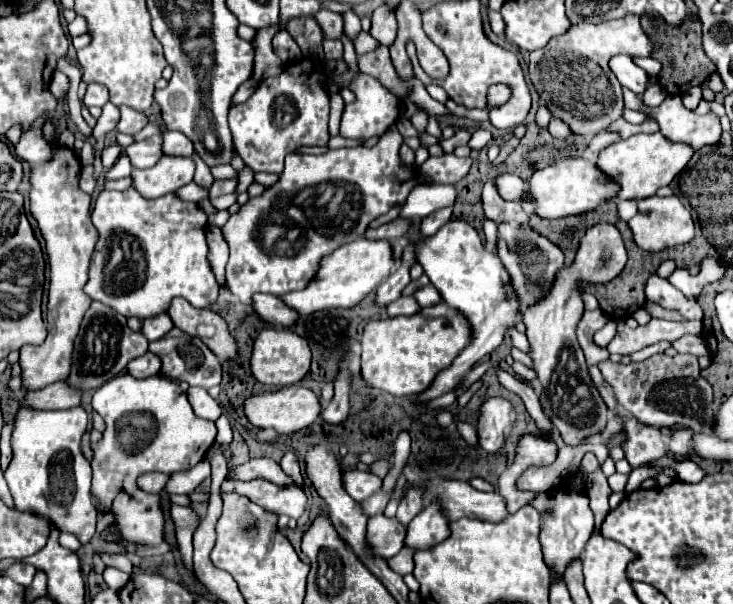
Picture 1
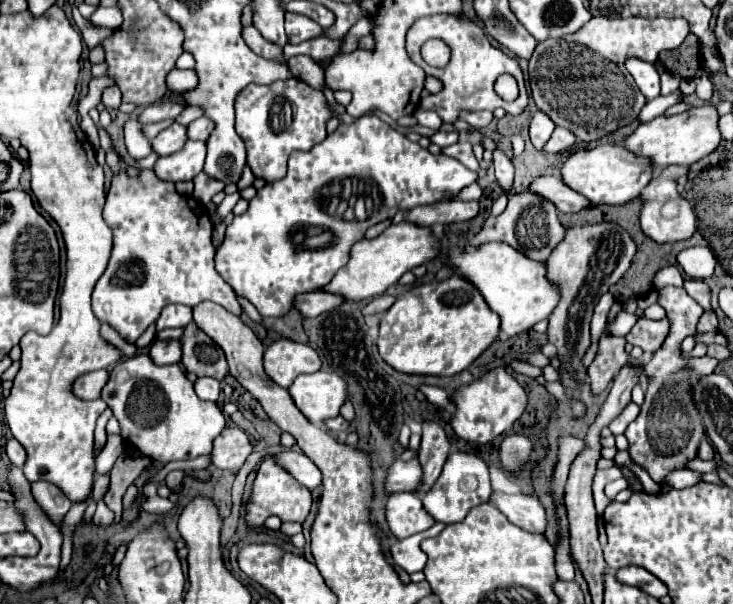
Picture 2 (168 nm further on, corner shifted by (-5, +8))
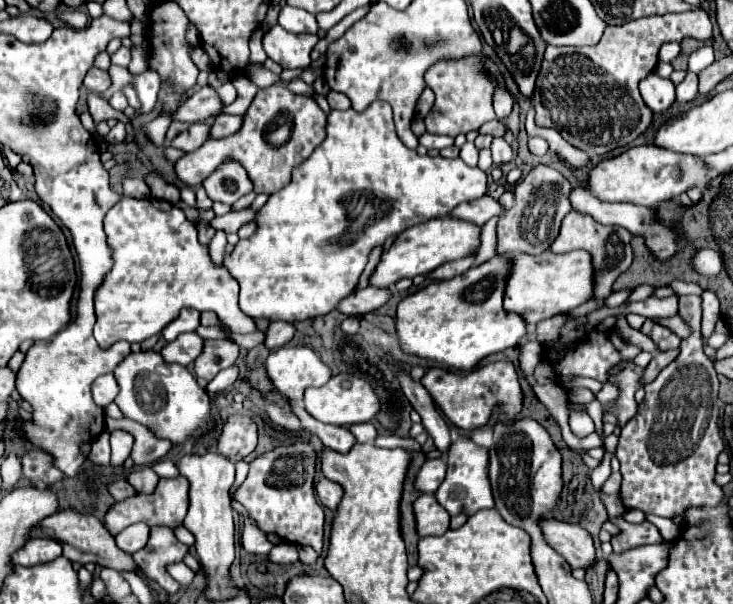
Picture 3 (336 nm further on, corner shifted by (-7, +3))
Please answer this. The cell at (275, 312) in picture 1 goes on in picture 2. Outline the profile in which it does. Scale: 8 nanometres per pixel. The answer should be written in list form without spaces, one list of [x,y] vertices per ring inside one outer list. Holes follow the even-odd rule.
[[[317,290],[317,292],[309,292],[305,296],[297,296],[297,310],[305,316],[305,318],[313,318],[319,316],[321,312],[329,312],[337,306],[345,304],[345,298],[339,294],[331,294],[325,290]]]

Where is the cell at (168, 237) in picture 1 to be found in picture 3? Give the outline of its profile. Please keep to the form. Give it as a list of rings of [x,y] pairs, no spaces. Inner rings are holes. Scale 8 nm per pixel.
[[[123,197],[105,215],[105,233],[109,245],[113,247],[115,263],[95,295],[95,315],[97,315],[95,339],[99,347],[111,347],[115,341],[121,339],[129,343],[141,343],[151,335],[159,335],[161,329],[167,323],[171,323],[183,307],[193,307],[197,311],[215,311],[223,321],[223,325],[227,325],[233,333],[259,331],[255,329],[255,321],[247,317],[237,305],[239,285],[223,267],[213,265],[209,249],[197,239],[195,223],[189,221],[177,205],[153,197],[147,199]]]

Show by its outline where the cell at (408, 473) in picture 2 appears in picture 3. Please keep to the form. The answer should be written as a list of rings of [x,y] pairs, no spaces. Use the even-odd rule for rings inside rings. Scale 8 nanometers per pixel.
[[[429,459],[423,463],[419,473],[415,475],[413,487],[419,493],[431,493],[433,495],[445,477],[445,471],[447,471],[447,465],[443,459]]]

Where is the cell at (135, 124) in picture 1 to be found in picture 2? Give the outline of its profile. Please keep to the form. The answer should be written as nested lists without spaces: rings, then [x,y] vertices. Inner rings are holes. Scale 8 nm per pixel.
[[[159,100],[155,104],[149,104],[143,108],[143,112],[139,114],[139,120],[143,124],[153,124],[153,122],[161,122],[161,120],[175,120],[183,110],[187,108],[185,102],[173,102],[173,100]]]

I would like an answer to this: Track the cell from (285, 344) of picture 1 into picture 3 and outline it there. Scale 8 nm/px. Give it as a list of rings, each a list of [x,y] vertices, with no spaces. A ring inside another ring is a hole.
[[[279,347],[265,359],[273,385],[293,401],[301,401],[307,387],[321,387],[331,379],[331,369],[309,347]]]

